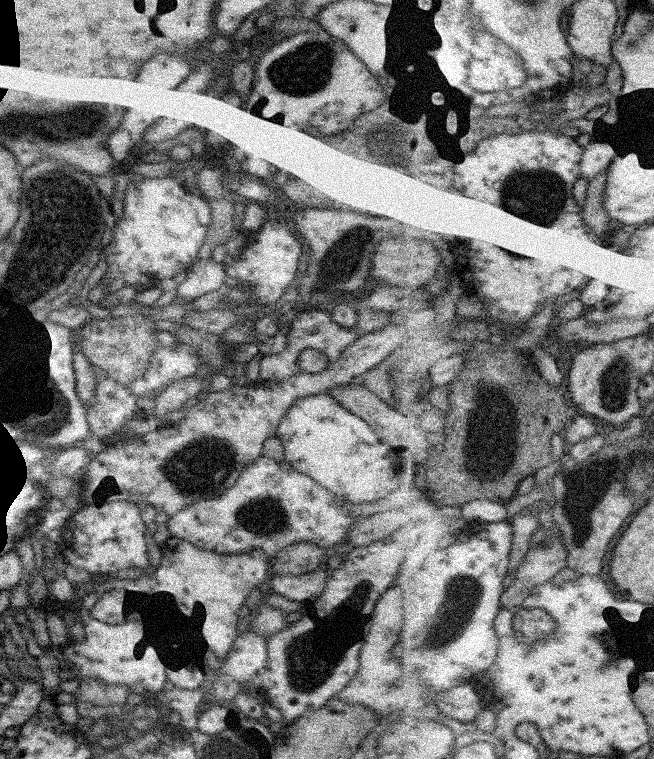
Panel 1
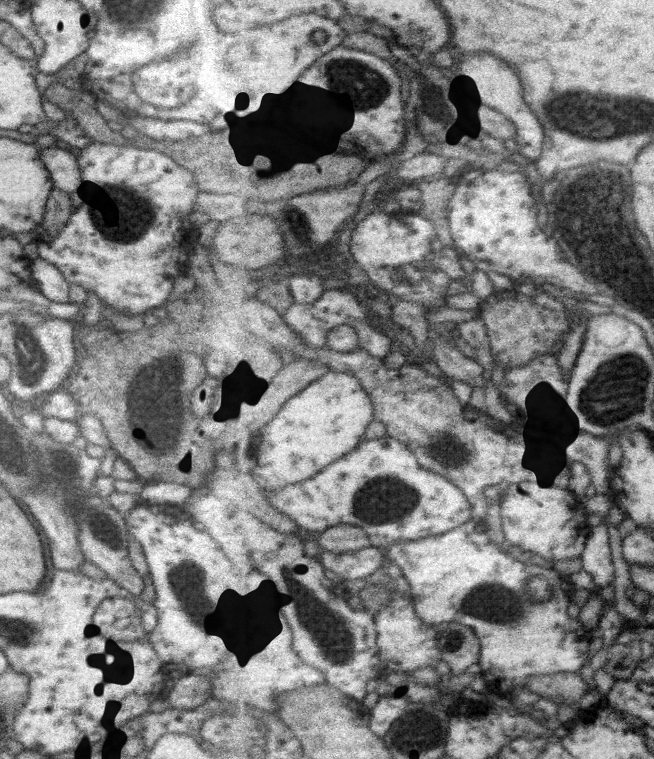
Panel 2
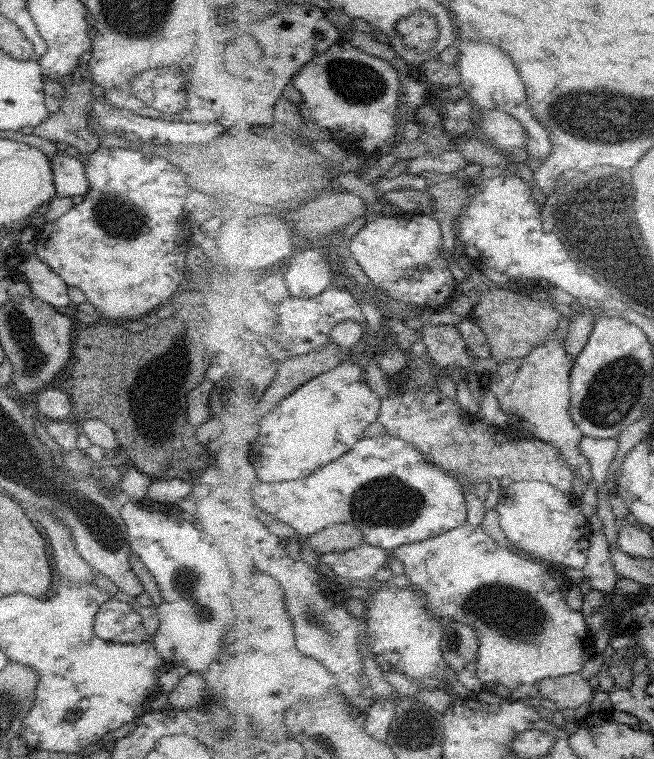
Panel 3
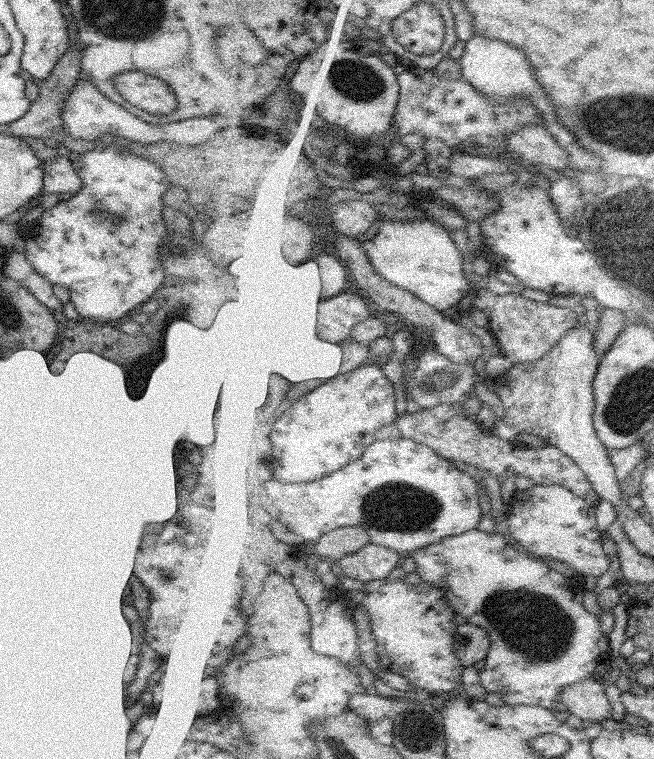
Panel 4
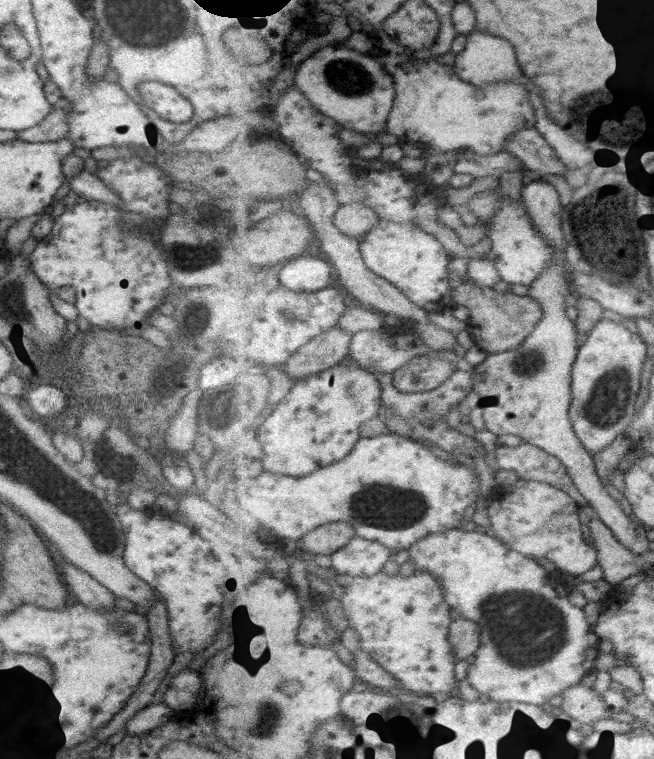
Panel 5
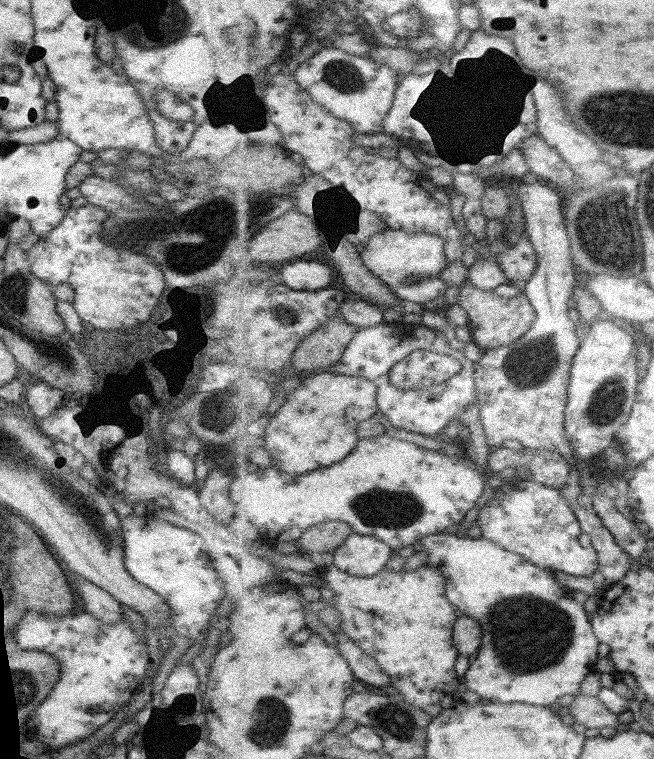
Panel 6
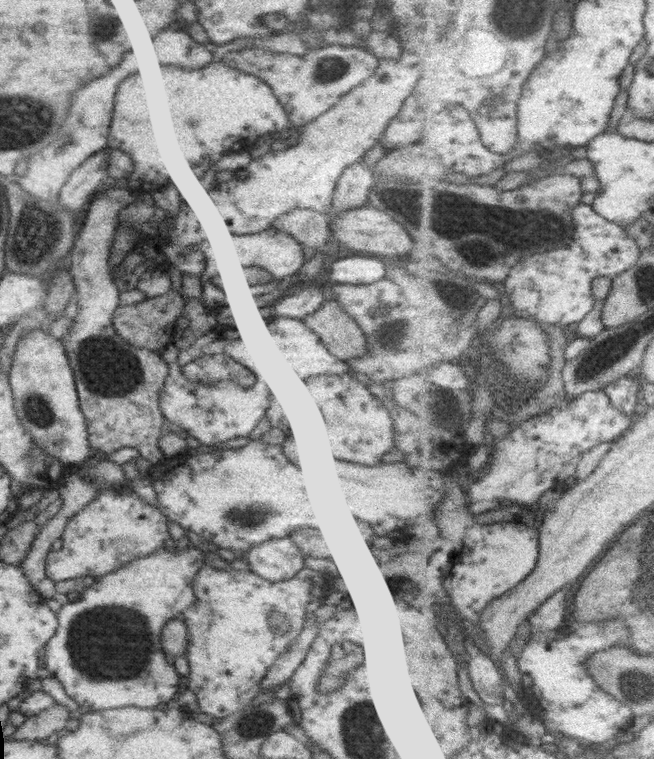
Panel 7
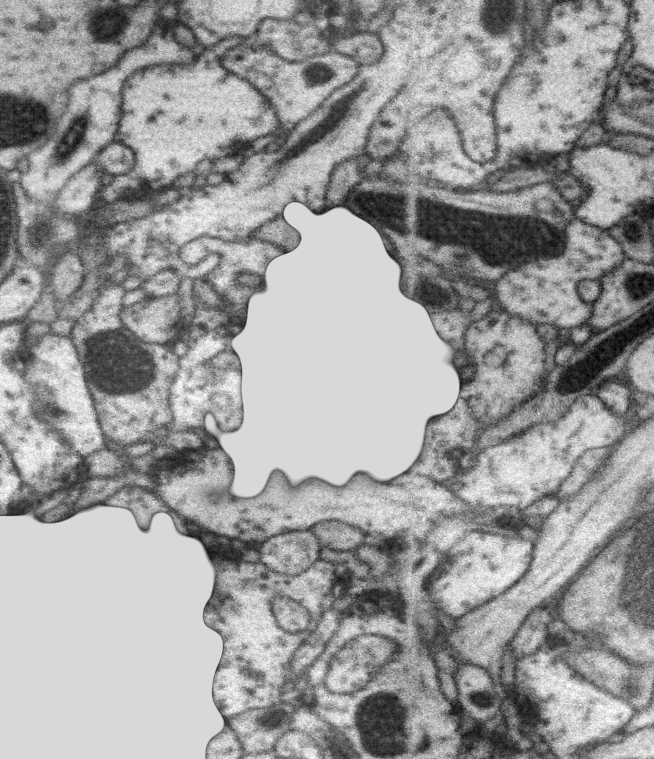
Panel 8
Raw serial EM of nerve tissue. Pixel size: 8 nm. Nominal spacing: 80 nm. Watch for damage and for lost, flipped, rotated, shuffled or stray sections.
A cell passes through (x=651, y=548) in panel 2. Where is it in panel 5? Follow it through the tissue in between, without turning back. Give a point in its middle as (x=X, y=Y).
(x=527, y=392)

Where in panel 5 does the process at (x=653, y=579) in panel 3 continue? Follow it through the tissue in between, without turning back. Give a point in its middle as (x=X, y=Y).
(x=618, y=563)

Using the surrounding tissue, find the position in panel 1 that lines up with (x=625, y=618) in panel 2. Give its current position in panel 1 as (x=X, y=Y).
(x=25, y=630)

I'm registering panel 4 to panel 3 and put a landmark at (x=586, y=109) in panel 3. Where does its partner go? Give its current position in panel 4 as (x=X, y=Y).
(x=611, y=116)

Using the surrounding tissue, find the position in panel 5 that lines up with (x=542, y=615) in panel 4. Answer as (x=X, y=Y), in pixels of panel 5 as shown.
(x=528, y=611)

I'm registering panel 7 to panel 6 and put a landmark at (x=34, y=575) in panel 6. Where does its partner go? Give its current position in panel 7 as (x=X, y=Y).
(x=623, y=573)

